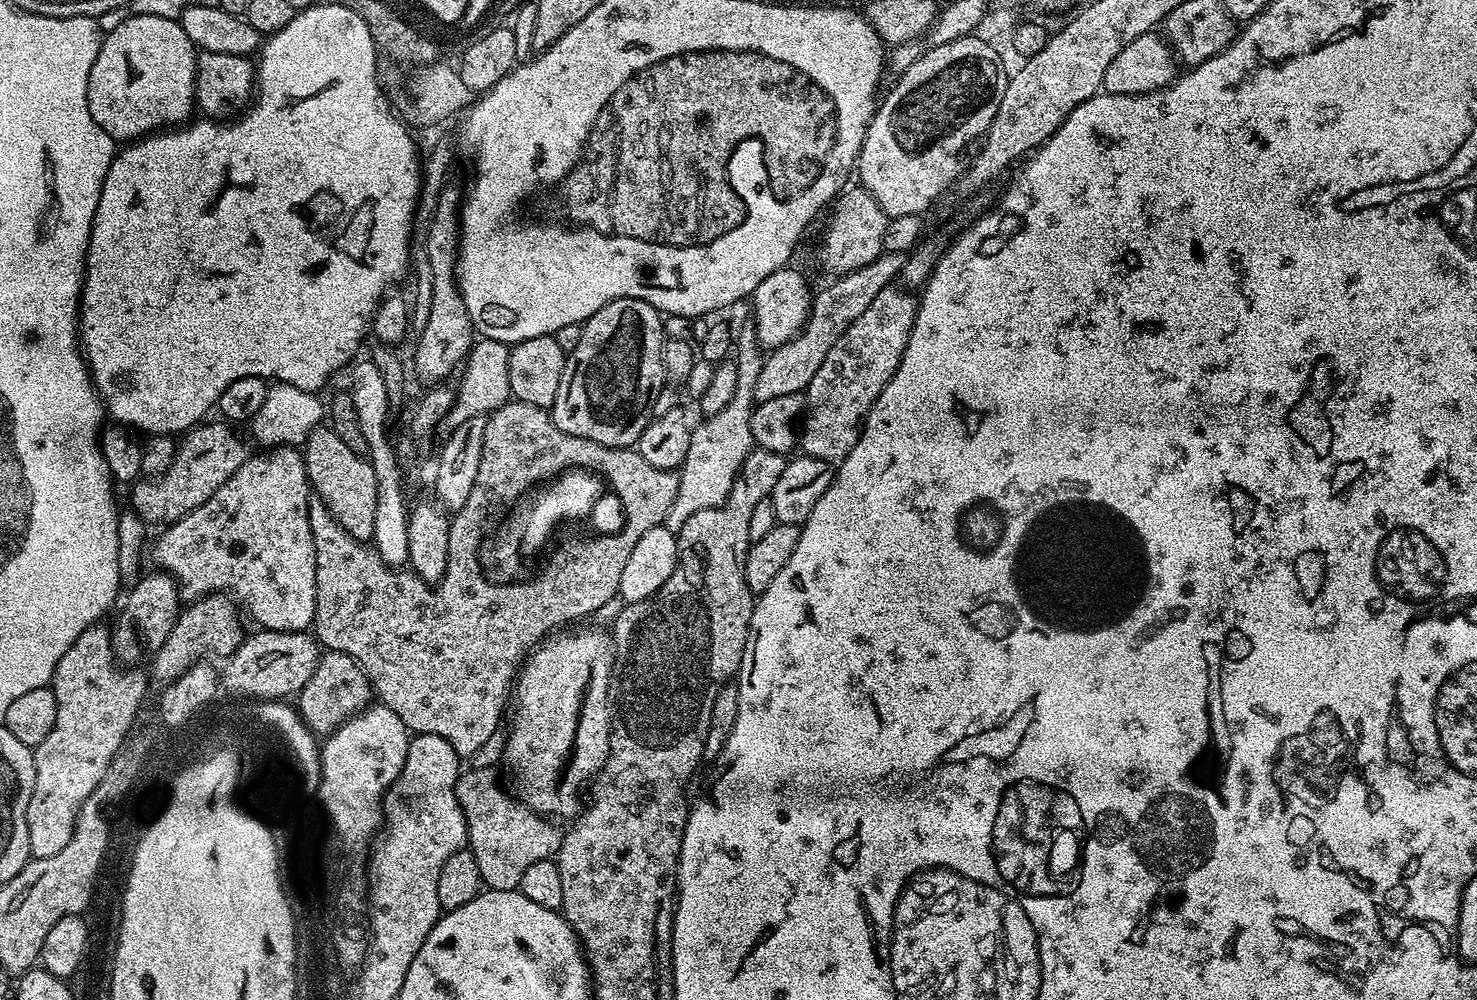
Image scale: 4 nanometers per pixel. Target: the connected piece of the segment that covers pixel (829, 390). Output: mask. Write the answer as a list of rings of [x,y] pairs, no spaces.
[[[899,286],[886,287],[882,294],[878,294],[878,298],[874,298],[874,302],[870,302],[870,306],[866,306],[859,318],[854,318],[846,334],[842,334],[842,338],[830,346],[830,354],[826,354],[822,366],[818,366],[818,374],[810,378],[808,391],[804,393],[804,414],[798,429],[798,448],[803,455],[839,462],[846,454],[850,454],[850,450],[854,450],[869,410],[902,362],[902,354],[914,326],[917,303],[917,297],[911,291],[905,291]]]

